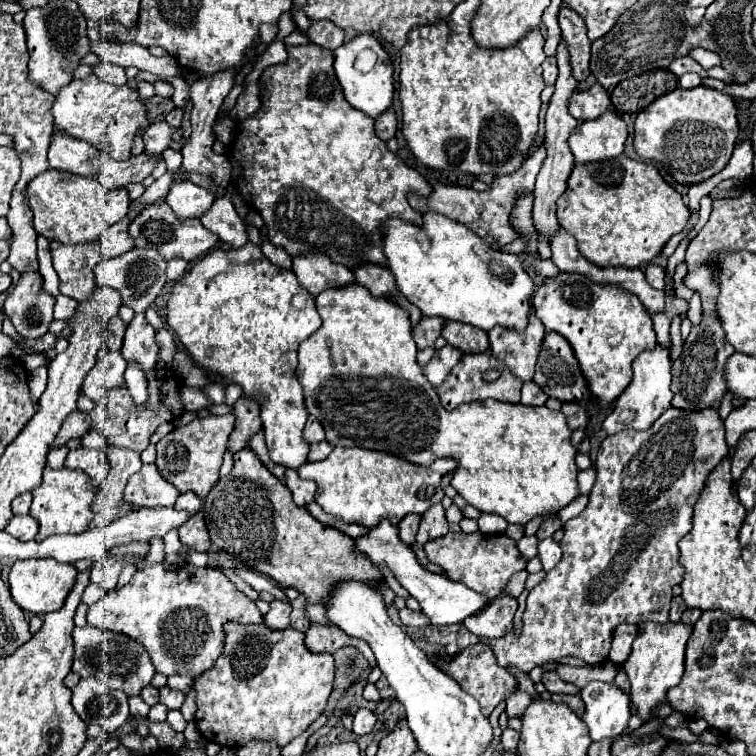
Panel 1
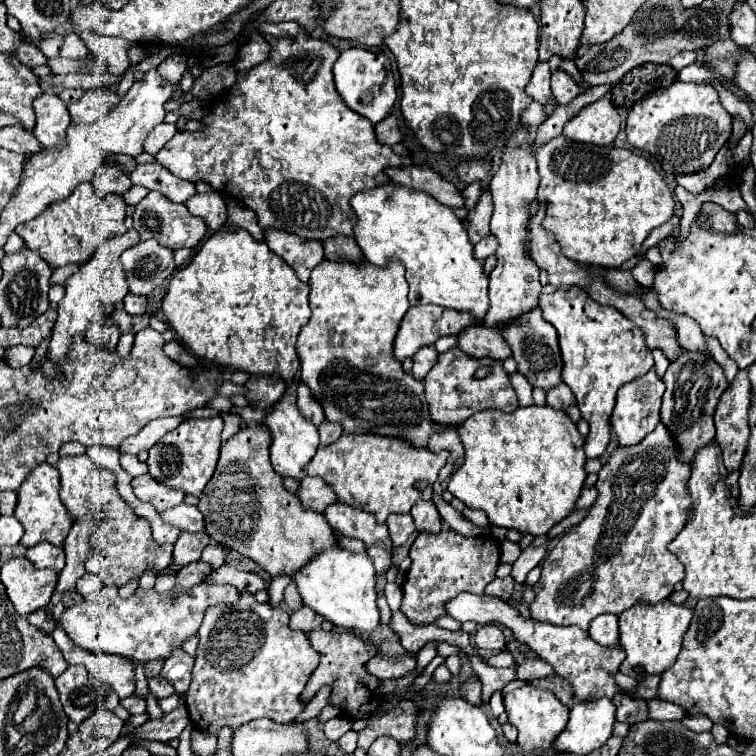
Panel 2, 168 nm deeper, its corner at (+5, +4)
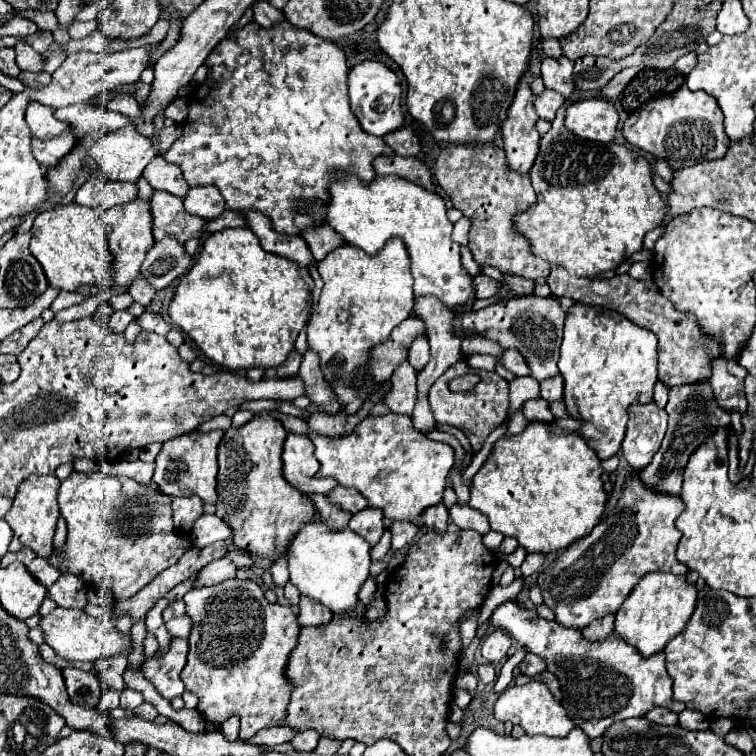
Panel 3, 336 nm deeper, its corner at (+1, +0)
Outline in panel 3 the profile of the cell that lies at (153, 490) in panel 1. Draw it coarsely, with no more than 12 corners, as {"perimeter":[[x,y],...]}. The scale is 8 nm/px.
{"perimeter":[[175,497],[175,527],[191,533],[193,521],[205,513],[199,497]]}

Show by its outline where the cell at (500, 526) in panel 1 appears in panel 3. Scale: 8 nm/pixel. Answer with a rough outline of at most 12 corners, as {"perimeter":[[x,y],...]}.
{"perimeter":[[469,505],[449,509],[459,529],[489,533],[489,521]]}

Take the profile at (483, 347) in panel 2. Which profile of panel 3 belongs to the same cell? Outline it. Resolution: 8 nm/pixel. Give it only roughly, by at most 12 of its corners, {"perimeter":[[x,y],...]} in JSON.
{"perimeter":[[507,349],[503,365],[513,375],[529,375],[525,357],[517,349]]}

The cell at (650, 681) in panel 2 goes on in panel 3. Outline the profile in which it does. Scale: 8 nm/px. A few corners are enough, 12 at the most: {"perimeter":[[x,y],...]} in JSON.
{"perimeter":[[513,601],[491,623],[547,661],[587,737],[671,697],[665,653],[545,621]]}

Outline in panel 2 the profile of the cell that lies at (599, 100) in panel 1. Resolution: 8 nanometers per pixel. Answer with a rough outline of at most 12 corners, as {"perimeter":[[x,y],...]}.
{"perimeter":[[561,69],[551,75],[551,89],[559,105],[585,93],[581,83]]}

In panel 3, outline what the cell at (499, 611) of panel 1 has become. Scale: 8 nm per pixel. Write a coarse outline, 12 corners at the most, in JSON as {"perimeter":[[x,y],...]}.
{"perimeter":[[503,629],[491,631],[481,645],[481,655],[495,665],[511,647]]}

